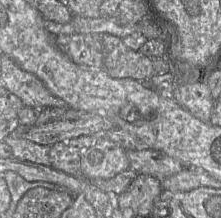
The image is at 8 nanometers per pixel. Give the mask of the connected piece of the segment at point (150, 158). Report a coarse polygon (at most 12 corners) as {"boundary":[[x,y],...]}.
{"boundary":[[127,150],[130,169],[160,181],[184,169],[159,150]]}

